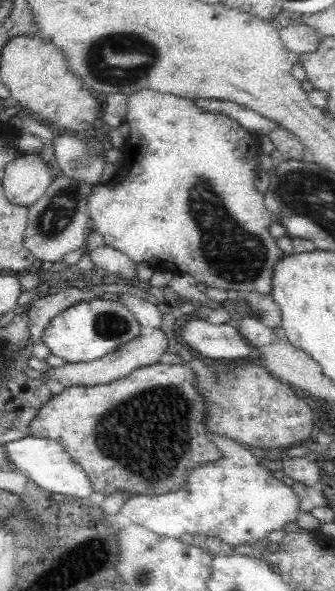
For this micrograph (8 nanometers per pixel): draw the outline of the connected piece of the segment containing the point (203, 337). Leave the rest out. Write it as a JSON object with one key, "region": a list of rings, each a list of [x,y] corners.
{"region":[[[201,319],[191,320],[181,323],[179,332],[191,349],[207,358],[234,362],[247,360],[247,356],[255,354],[255,348],[244,340],[234,324],[215,325]]]}

